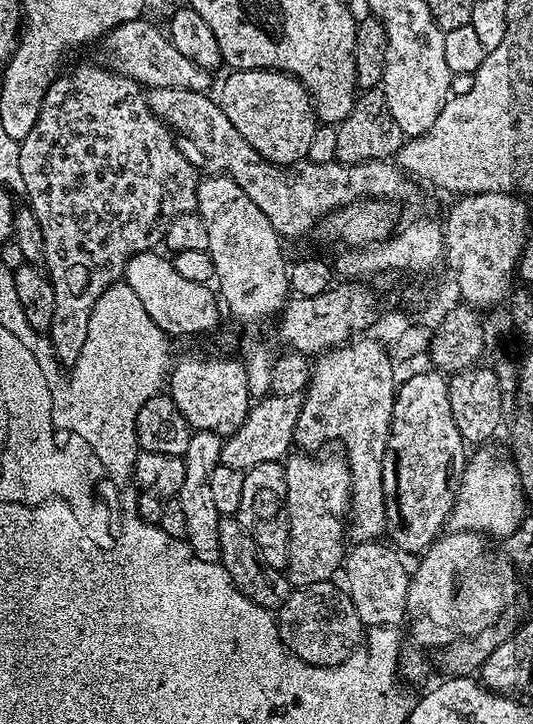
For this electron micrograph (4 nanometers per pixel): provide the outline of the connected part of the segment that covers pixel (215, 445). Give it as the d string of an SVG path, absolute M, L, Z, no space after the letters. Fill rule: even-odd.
M196 432L190 446L186 446L183 454L184 471L180 477L178 499L182 506L182 514L186 514L186 537L194 554L203 560L219 561L220 539L218 526L220 525L220 511L214 506L214 497L210 490L210 474L220 463L220 446L222 440L215 432Z

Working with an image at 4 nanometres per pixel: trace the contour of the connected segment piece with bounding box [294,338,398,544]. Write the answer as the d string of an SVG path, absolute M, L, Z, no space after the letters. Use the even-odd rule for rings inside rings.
M368 338L335 349L340 359L336 364L336 376L313 375L294 437L295 447L308 454L319 453L319 448L335 440L344 447L342 456L352 483L346 536L352 544L379 541L388 528L390 496L384 493L384 456L386 460L390 452L388 439L392 437L392 415L398 387L398 377L392 369L393 357L389 353L388 357L376 341L364 339Z

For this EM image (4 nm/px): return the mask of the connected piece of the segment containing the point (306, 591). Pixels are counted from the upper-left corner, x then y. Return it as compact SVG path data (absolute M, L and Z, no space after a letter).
M332 580L314 582L301 588L293 587L286 602L278 609L278 623L280 636L288 649L302 658L302 662L310 662L314 666L338 666L346 662L346 658L350 658L362 644L358 610L354 610L354 602L347 591Z

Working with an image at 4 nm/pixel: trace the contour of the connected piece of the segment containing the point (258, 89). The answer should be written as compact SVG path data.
M241 68L227 74L218 103L226 118L234 122L234 130L272 164L297 164L305 159L318 121L312 98L303 84L286 72L270 68Z

